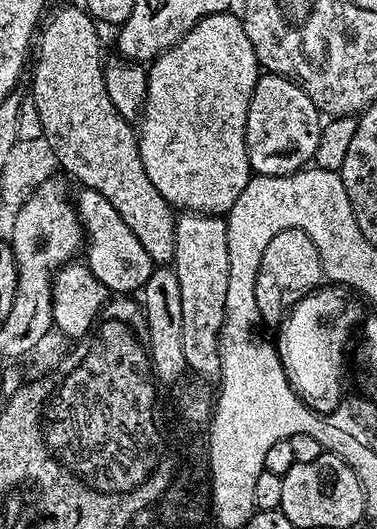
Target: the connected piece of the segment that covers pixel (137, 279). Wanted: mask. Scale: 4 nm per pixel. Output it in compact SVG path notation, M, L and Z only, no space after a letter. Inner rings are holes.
M81 187L80 193L74 200L74 212L78 217L81 229L86 233L86 252L88 248L88 257L86 263L94 278L102 282L102 286L108 288L112 294L136 294L144 287L146 278L150 278L153 270L152 259L146 250L142 250L142 242L134 238L130 226L122 222L118 210L98 194L98 190L90 190Z

